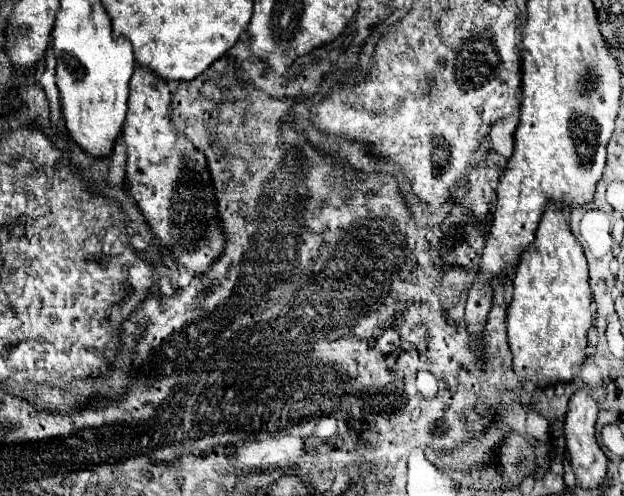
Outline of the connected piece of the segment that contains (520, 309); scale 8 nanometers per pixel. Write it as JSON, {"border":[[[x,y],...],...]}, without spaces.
{"border":[[[547,208],[531,248],[527,248],[527,252],[523,252],[519,258],[513,278],[513,300],[507,308],[507,336],[513,352],[513,366],[523,380],[531,378],[537,382],[537,386],[569,382],[573,378],[573,366],[585,360],[583,346],[587,344],[587,330],[593,320],[589,296],[591,290],[587,280],[587,260],[579,240],[571,232],[567,212],[559,212],[559,208]]]}

